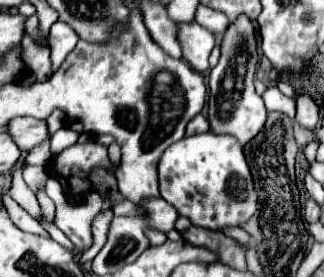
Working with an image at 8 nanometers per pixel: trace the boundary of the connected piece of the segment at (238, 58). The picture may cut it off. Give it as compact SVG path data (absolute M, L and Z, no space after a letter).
M243 16L241 20L237 20L237 24L231 24L227 28L221 40L221 60L209 74L211 96L209 96L209 110L207 110L211 130L215 134L235 136L243 146L249 144L263 130L267 120L263 98L257 96L253 88L253 76L257 66L259 66L257 34L251 20Z

